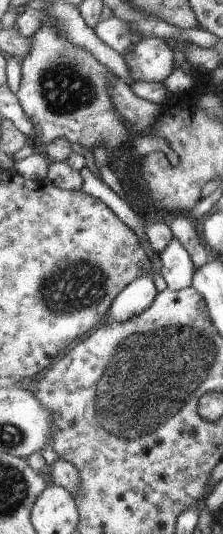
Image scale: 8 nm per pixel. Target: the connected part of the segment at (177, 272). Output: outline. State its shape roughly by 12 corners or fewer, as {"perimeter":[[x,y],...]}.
{"perimeter":[[172,235],[160,275],[168,289],[192,286],[194,263]]}

